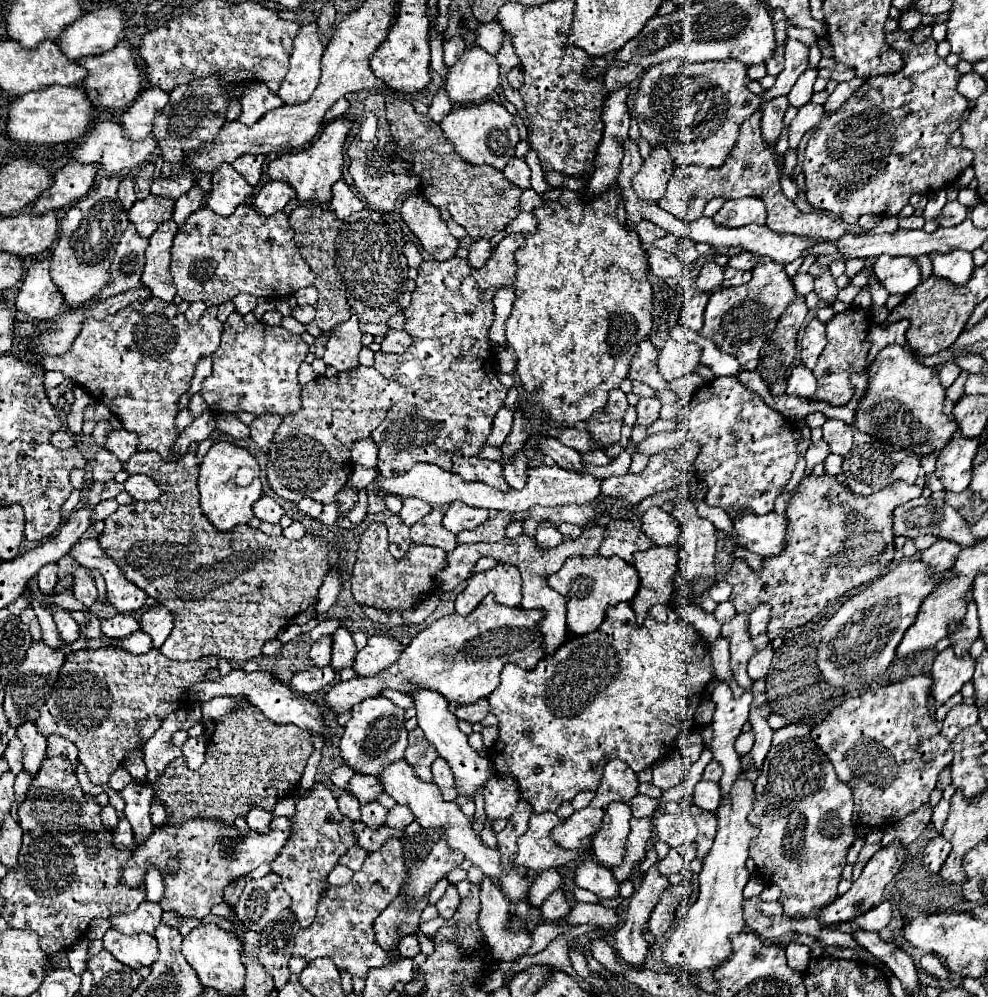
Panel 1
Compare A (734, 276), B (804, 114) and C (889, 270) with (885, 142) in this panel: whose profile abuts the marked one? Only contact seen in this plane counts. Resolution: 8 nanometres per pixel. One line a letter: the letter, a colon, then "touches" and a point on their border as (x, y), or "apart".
A: apart
B: touches (821, 121)
C: apart

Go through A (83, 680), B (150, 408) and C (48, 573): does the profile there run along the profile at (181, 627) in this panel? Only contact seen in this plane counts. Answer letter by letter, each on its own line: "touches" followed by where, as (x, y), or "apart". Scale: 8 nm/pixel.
A: touches (186, 660)
B: touches (159, 455)
C: apart

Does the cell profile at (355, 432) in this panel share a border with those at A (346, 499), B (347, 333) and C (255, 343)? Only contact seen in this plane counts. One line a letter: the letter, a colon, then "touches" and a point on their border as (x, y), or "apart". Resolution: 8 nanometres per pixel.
A: touches (338, 491)
B: touches (348, 371)
C: touches (299, 406)

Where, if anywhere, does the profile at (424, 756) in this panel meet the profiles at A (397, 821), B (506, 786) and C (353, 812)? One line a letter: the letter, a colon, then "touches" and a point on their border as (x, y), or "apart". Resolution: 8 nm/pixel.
A: apart
B: apart
C: apart

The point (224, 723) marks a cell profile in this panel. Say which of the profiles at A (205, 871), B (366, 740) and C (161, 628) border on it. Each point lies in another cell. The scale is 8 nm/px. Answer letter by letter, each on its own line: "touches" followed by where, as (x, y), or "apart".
A: touches (202, 818)
B: apart
C: apart

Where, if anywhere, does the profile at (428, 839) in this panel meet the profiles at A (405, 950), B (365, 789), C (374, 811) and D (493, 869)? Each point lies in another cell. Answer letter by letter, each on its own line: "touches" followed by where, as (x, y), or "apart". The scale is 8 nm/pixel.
A: touches (397, 944)
B: apart
C: apart
D: touches (450, 847)

